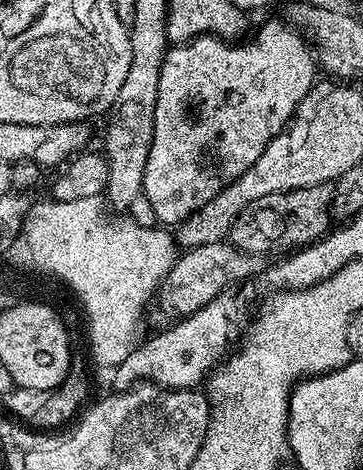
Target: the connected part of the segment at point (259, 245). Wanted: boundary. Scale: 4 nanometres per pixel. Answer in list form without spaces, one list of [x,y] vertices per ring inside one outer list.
[[[313,185],[312,187],[300,187],[292,191],[283,193],[273,193],[264,195],[264,199],[256,199],[254,203],[248,203],[235,218],[230,228],[228,238],[230,244],[243,249],[249,253],[260,253],[271,255],[277,249],[286,249],[282,251],[294,251],[303,245],[311,245],[318,238],[326,235],[332,225],[332,206],[334,203],[334,185]]]

